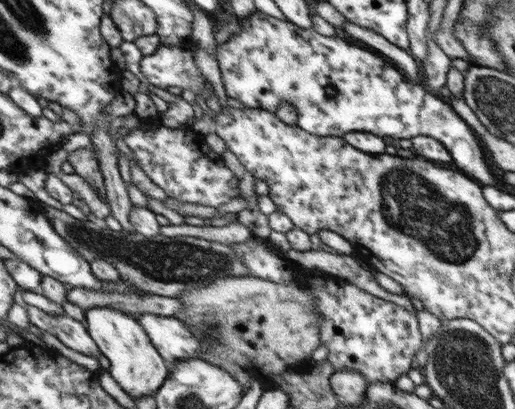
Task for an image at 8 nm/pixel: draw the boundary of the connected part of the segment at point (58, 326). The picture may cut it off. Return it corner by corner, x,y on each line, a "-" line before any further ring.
23,304
28,311
28,318
31,326
37,326
53,334
66,346
84,356
100,355
100,350
95,340
88,334
85,323
74,320
66,314
56,316
48,314
31,304

